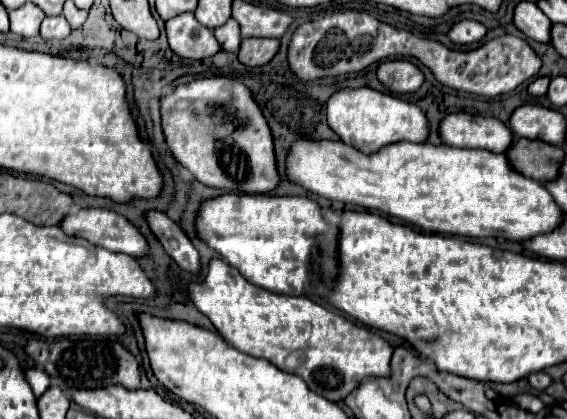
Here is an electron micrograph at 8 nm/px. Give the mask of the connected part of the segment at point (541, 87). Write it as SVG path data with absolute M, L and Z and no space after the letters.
M539 76L539 78L535 78L531 84L529 84L529 94L533 94L533 96L541 96L541 94L545 94L547 92L547 86L549 86L549 78L547 76Z

